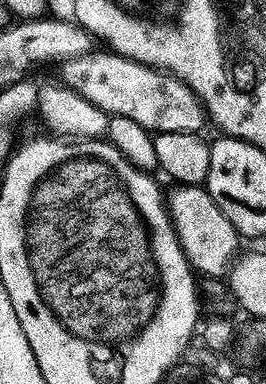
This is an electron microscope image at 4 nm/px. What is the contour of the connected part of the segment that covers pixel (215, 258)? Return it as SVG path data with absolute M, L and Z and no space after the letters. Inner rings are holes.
M177 186L173 189L173 193L168 193L167 207L169 215L173 218L173 229L177 232L189 265L194 273L202 277L205 275L213 280L224 281L242 251L242 237L237 235L235 226L231 226L230 216L219 210L215 198L211 198L211 194L204 187Z

